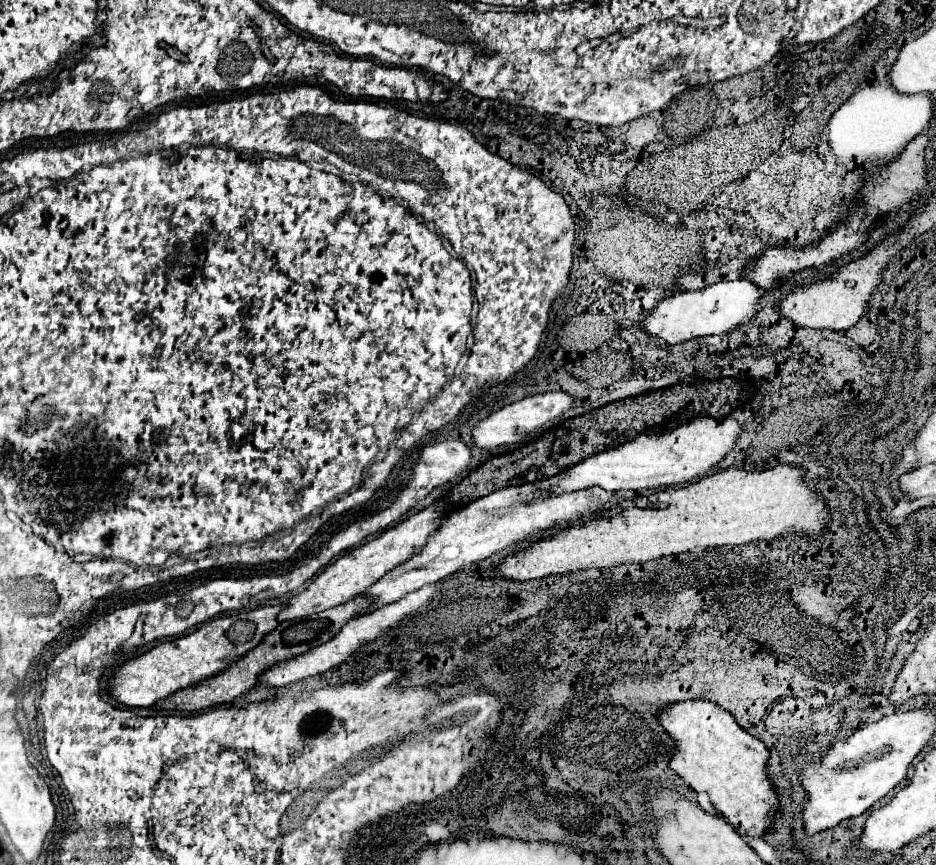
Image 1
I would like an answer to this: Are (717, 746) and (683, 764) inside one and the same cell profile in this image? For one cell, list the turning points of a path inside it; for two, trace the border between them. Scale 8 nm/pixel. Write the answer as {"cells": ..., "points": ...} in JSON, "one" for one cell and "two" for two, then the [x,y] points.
{"cells":"one","points":[[684,765]]}

